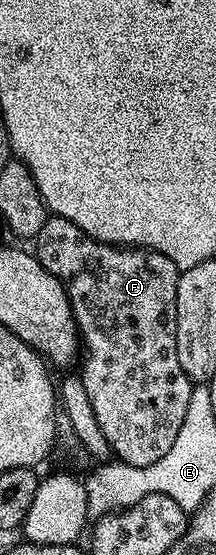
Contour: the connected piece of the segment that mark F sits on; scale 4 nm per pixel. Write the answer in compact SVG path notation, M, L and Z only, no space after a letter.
M50 215L34 238L34 255L64 284L82 342L84 381L94 418L109 441L111 452L134 467L150 467L170 451L194 388L178 363L176 346L176 296L181 270L166 255L153 249L108 245L86 235L70 219Z

